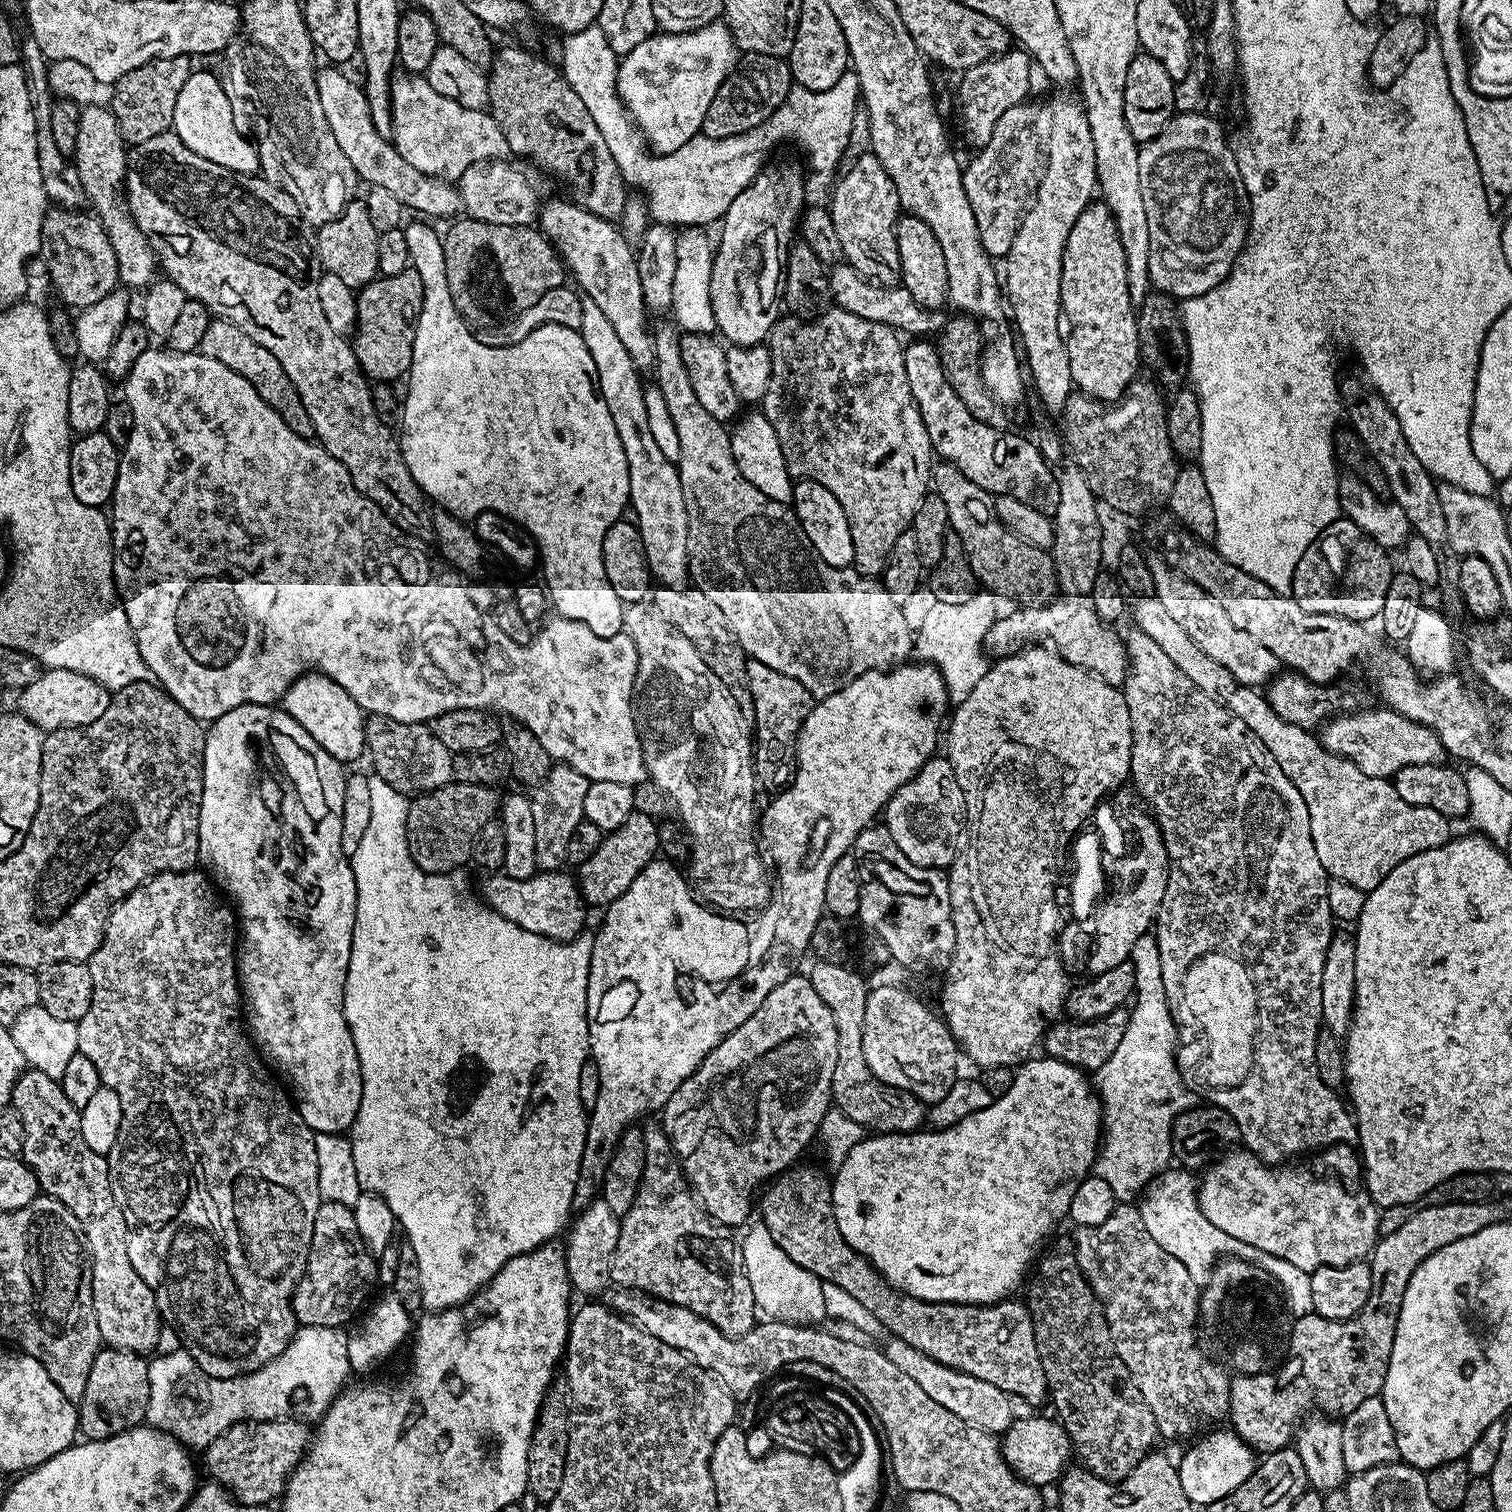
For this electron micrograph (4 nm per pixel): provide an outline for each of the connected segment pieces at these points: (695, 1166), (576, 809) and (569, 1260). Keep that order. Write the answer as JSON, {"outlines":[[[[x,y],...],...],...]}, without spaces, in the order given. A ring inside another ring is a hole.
{"outlines":[[[[793,974],[766,994],[766,1002],[738,1030],[721,1044],[709,1047],[698,1070],[664,1103],[663,1130],[674,1146],[696,1199],[713,1220],[735,1229],[751,1212],[753,1215],[758,1189],[793,1167],[804,1147],[817,1139],[820,1123],[832,1104],[834,1062],[838,1062],[834,1014],[818,998],[818,990],[814,990],[807,975]]],[[[557,763],[543,784],[531,793],[534,810],[534,842],[536,843],[536,862],[545,872],[554,872],[565,867],[568,859],[570,834],[584,819],[586,790],[590,781],[569,764]]],[[[602,1198],[593,1200],[581,1212],[584,1213],[576,1221],[571,1221],[573,1224],[568,1232],[568,1244],[564,1248],[564,1261],[569,1285],[575,1291],[577,1288],[584,1298],[596,1298],[600,1291],[603,1293],[612,1284],[614,1246],[618,1246],[621,1217],[616,1216]]]]}

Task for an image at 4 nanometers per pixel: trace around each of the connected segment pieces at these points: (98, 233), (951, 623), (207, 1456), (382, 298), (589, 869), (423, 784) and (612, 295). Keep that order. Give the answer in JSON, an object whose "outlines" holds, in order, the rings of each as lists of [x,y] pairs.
{"outlines":[[[[49,207],[44,214],[40,246],[42,257],[48,263],[48,276],[69,309],[81,310],[101,302],[118,288],[118,260],[110,238],[95,215],[75,208]]],[[[978,590],[969,601],[957,605],[936,602],[934,607],[929,609],[928,617],[925,617],[922,626],[915,631],[913,639],[915,655],[919,661],[935,665],[943,674],[944,684],[948,690],[948,701],[951,705],[964,702],[970,691],[974,690],[978,682],[988,673],[990,662],[983,647],[990,626],[998,618],[995,603],[997,604],[995,597],[985,590]]],[[[292,1419],[257,1420],[230,1426],[230,1430],[203,1449],[204,1468],[212,1475],[209,1477],[244,1504],[271,1505],[272,1500],[279,1501],[292,1469],[300,1463],[310,1440],[309,1425],[303,1419]]],[[[411,266],[402,274],[380,276],[356,292],[358,331],[351,337],[350,343],[360,369],[369,381],[396,382],[399,376],[400,379],[407,377],[408,369],[412,367],[414,334],[423,297],[422,278]]],[[[634,811],[622,826],[618,826],[605,835],[603,842],[594,850],[587,862],[579,865],[578,883],[584,893],[584,899],[589,905],[613,904],[625,890],[642,874],[642,870],[651,860],[657,859],[660,852],[659,827],[657,821],[640,811]]],[[[369,715],[364,721],[364,742],[367,759],[372,759],[371,771],[380,776],[382,782],[390,782],[390,786],[394,786],[394,790],[403,796],[415,798],[453,783],[454,754],[442,746],[438,738],[434,738],[427,723],[411,724],[385,716]]],[[[568,200],[543,201],[538,212],[538,227],[552,241],[567,271],[580,283],[579,291],[610,318],[622,346],[636,367],[651,369],[654,364],[654,336],[648,332],[649,309],[644,306],[642,284],[638,278],[636,252],[628,238],[613,221],[590,214],[579,203]]]]}

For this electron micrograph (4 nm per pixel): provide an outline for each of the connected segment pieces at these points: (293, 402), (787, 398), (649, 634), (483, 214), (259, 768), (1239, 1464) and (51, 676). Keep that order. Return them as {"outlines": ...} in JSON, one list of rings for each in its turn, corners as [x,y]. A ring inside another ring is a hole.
{"outlines":[[[[209,319],[199,351],[206,357],[222,362],[230,370],[234,370],[234,374],[240,374],[242,378],[246,378],[246,382],[250,382],[250,386],[254,386],[254,390],[262,394],[262,398],[280,415],[282,422],[286,422],[286,426],[294,430],[294,434],[307,440],[315,437],[314,422],[310,422],[310,414],[306,414],[306,406],[302,406],[302,398],[298,390],[294,390],[286,370],[282,370],[282,362],[278,362],[278,358],[274,358],[274,354],[270,354],[266,346],[258,346],[258,342],[254,342],[254,338],[246,334],[246,330],[234,326],[229,320]]],[[[835,306],[829,307],[829,309],[829,312],[822,313],[817,320],[808,320],[805,324],[803,324],[803,322],[796,316],[788,316],[785,320],[784,317],[777,319],[775,326],[773,326],[771,332],[768,333],[768,339],[766,341],[766,347],[770,354],[770,362],[772,365],[770,366],[770,382],[766,386],[766,394],[762,401],[762,411],[766,418],[769,419],[770,425],[774,426],[775,433],[778,434],[779,445],[782,446],[782,458],[786,462],[786,470],[788,473],[797,481],[813,480],[822,486],[826,486],[826,490],[830,490],[830,494],[834,494],[834,498],[838,498],[838,506],[842,506],[842,510],[846,514],[848,525],[850,526],[850,538],[854,542],[854,558],[852,559],[852,564],[860,575],[876,578],[883,573],[890,550],[894,550],[894,542],[898,542],[898,534],[909,531],[914,514],[918,510],[918,506],[924,501],[924,497],[929,495],[930,477],[934,467],[934,453],[932,450],[932,443],[930,442],[930,434],[926,434],[926,426],[922,422],[922,414],[918,410],[918,406],[910,394],[910,382],[906,382],[906,362],[904,361],[905,345],[903,343],[900,344],[901,337],[898,335],[896,329],[886,326],[882,322],[870,322],[866,318],[858,318],[858,314],[850,314],[846,310],[842,310]]],[[[641,602],[627,605],[624,609],[624,631],[627,632],[638,650],[634,715],[636,729],[640,735],[644,764],[648,768],[648,780],[656,783],[663,792],[676,799],[676,805],[679,805],[679,823],[692,836],[690,871],[696,876],[694,881],[691,882],[693,889],[706,902],[712,902],[714,907],[721,908],[726,913],[731,908],[754,908],[756,905],[763,904],[765,897],[768,897],[769,887],[764,876],[760,875],[761,866],[757,864],[753,851],[754,838],[752,837],[752,831],[758,827],[758,812],[752,809],[752,803],[756,800],[758,781],[753,775],[754,732],[750,727],[749,717],[740,709],[740,703],[736,701],[734,694],[730,694],[730,690],[722,682],[722,678],[718,678],[718,674],[714,674],[714,670],[710,670],[710,666],[706,666],[702,654],[698,654],[698,650],[692,645],[690,638],[686,638],[682,633],[677,632],[670,622],[666,622],[666,618],[662,618],[662,614],[656,608],[655,603]]],[[[504,158],[485,160],[466,170],[458,181],[460,203],[463,211],[473,220],[490,222],[498,226],[531,225],[538,212],[536,188],[528,184],[528,176]]],[[[243,704],[234,710],[230,710],[226,714],[222,714],[218,719],[211,721],[210,727],[207,729],[204,737],[204,785],[202,786],[202,806],[200,807],[200,825],[198,826],[198,834],[200,835],[200,860],[203,863],[212,864],[212,868],[218,875],[224,879],[224,884],[228,887],[227,895],[233,901],[235,911],[238,913],[238,928],[242,933],[242,943],[238,948],[238,983],[243,996],[248,1004],[252,1007],[252,1017],[247,1017],[246,1024],[250,1029],[251,1039],[254,1041],[255,1047],[274,1065],[275,1071],[285,1076],[294,1087],[297,1088],[296,1096],[294,1092],[294,1103],[296,1109],[302,1114],[302,1118],[306,1122],[306,1126],[310,1126],[313,1132],[338,1132],[341,1134],[347,1133],[351,1129],[352,1123],[356,1121],[358,1108],[362,1102],[362,1070],[360,1069],[360,1059],[358,1058],[358,1050],[354,1050],[354,1038],[350,1034],[350,1026],[346,1022],[346,1014],[344,1013],[344,991],[346,990],[346,974],[350,966],[350,948],[352,947],[352,931],[354,930],[354,918],[358,901],[356,898],[356,883],[354,882],[354,874],[352,873],[352,865],[349,857],[344,855],[342,850],[342,798],[344,797],[344,781],[346,772],[343,772],[341,761],[336,760],[326,750],[322,750],[322,746],[318,746],[318,742],[314,742],[314,738],[310,734],[306,734],[306,730],[302,726],[298,726],[298,722],[294,722],[294,718],[290,718],[290,714],[281,710],[276,706],[267,704]]],[[[1213,1430],[1199,1437],[1191,1445],[1193,1448],[1181,1460],[1178,1460],[1182,1490],[1194,1506],[1200,1506],[1200,1504],[1207,1506],[1226,1498],[1226,1494],[1238,1490],[1238,1486],[1242,1486],[1242,1482],[1246,1482],[1246,1478],[1250,1478],[1252,1473],[1253,1449],[1249,1448],[1244,1439],[1237,1436],[1235,1432],[1220,1431]]],[[[45,669],[29,687],[19,691],[17,711],[22,717],[38,726],[41,731],[78,728],[96,722],[106,712],[111,691],[85,675],[72,670]]]]}

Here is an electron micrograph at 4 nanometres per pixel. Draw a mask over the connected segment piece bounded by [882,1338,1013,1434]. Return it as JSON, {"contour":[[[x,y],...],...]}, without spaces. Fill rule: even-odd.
{"contour":[[[895,1338],[889,1339],[888,1345],[883,1345],[882,1351],[902,1374],[907,1374],[922,1386],[923,1392],[930,1394],[938,1406],[946,1406],[950,1414],[958,1414],[962,1422],[966,1422],[975,1428],[981,1428],[983,1432],[1003,1434],[1010,1427],[1013,1417],[1010,1410],[1010,1395],[1005,1389],[993,1386],[991,1382],[982,1382],[982,1378],[974,1378],[970,1374],[960,1372],[945,1364],[939,1364],[934,1358],[922,1354],[922,1350],[914,1350],[906,1342]]]}

